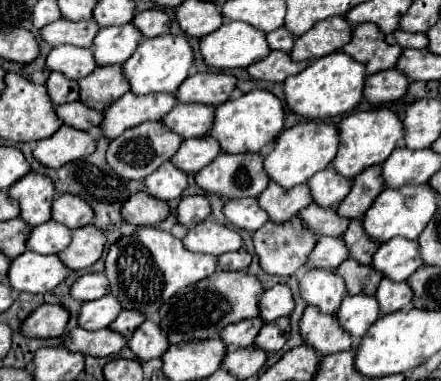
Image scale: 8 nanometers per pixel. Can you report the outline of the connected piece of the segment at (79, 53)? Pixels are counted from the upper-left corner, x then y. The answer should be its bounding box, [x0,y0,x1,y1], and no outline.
[46,45,96,79]

